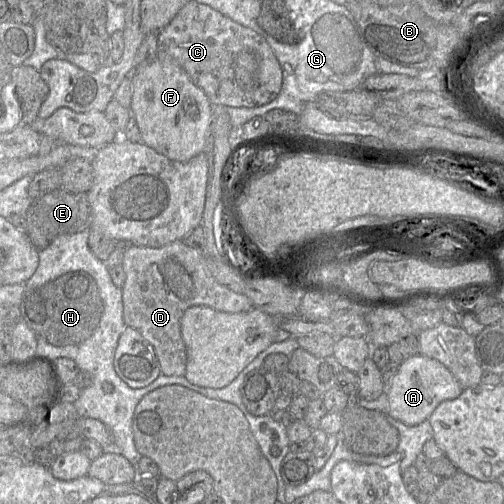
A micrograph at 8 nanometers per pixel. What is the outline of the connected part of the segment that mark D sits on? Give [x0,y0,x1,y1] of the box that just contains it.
[122,240,252,376]

